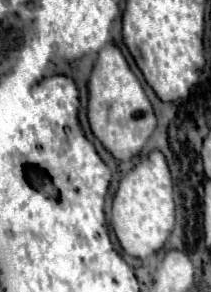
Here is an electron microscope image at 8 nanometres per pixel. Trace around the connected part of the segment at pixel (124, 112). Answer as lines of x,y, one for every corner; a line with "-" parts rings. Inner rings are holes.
113,43
103,45
99,51
95,65
91,69
91,77
87,83
89,89
89,105
87,105
87,119
91,125
93,135
103,143
103,147
119,161
129,161
131,157
139,155
147,139
155,129
155,113
153,107
129,69
121,49

